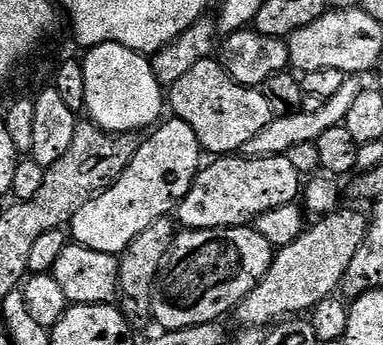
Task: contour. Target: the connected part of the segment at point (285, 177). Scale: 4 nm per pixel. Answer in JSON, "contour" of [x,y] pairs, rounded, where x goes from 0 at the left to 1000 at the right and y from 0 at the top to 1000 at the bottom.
{"contour":[[[739,446],[692,458],[574,452],[561,470],[569,490],[606,496],[598,504],[574,504],[546,528],[540,501],[514,504],[512,530],[486,577],[491,620],[501,632],[520,626],[522,597],[543,586],[543,562],[564,562],[564,632],[574,641],[567,646],[593,646],[601,655],[666,646],[668,632],[684,626],[684,614],[705,614],[705,603],[736,603],[736,591],[773,586],[786,571],[789,510]]]}

